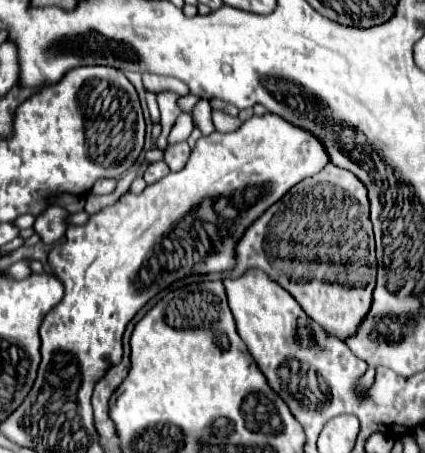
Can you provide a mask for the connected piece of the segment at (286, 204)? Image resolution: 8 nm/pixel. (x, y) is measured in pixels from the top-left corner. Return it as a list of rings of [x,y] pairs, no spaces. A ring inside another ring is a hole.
[[[328,163],[318,175],[294,185],[280,201],[270,205],[236,243],[236,267],[220,277],[238,277],[248,267],[262,269],[302,305],[328,335],[346,341],[356,333],[372,307],[376,277],[360,287],[348,287],[352,275],[376,275],[374,232],[368,217],[368,197],[360,179]]]

